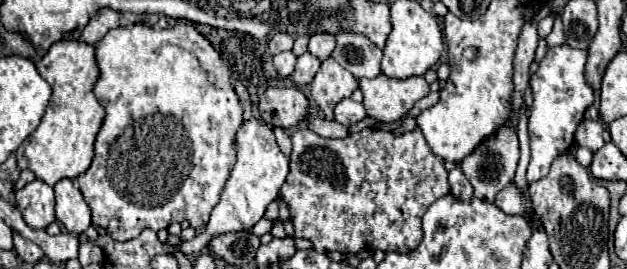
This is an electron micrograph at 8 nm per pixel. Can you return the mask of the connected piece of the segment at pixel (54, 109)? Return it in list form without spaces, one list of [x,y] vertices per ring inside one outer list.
[[[76,40],[56,42],[38,62],[38,72],[52,86],[52,98],[40,126],[20,144],[16,158],[20,170],[32,170],[38,180],[54,186],[62,178],[82,176],[94,158],[94,138],[104,120],[104,108],[92,94],[96,82],[94,46]]]

